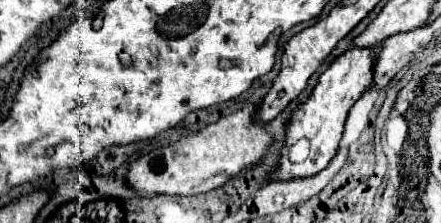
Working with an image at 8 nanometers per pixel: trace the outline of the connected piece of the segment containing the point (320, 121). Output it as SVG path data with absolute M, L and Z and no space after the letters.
M352 47L352 49L344 51L340 57L336 57L334 63L328 67L328 71L324 71L320 75L320 81L314 87L308 101L292 113L292 121L290 121L288 133L286 133L286 147L294 145L300 139L308 139L310 141L310 153L308 153L306 161L292 163L292 161L288 161L288 153L286 153L286 147L284 147L280 167L272 175L272 179L278 181L278 179L308 177L308 175L322 171L330 163L330 159L338 151L338 143L342 139L342 131L344 131L348 111L360 99L360 95L372 85L376 53L378 53L378 47Z

